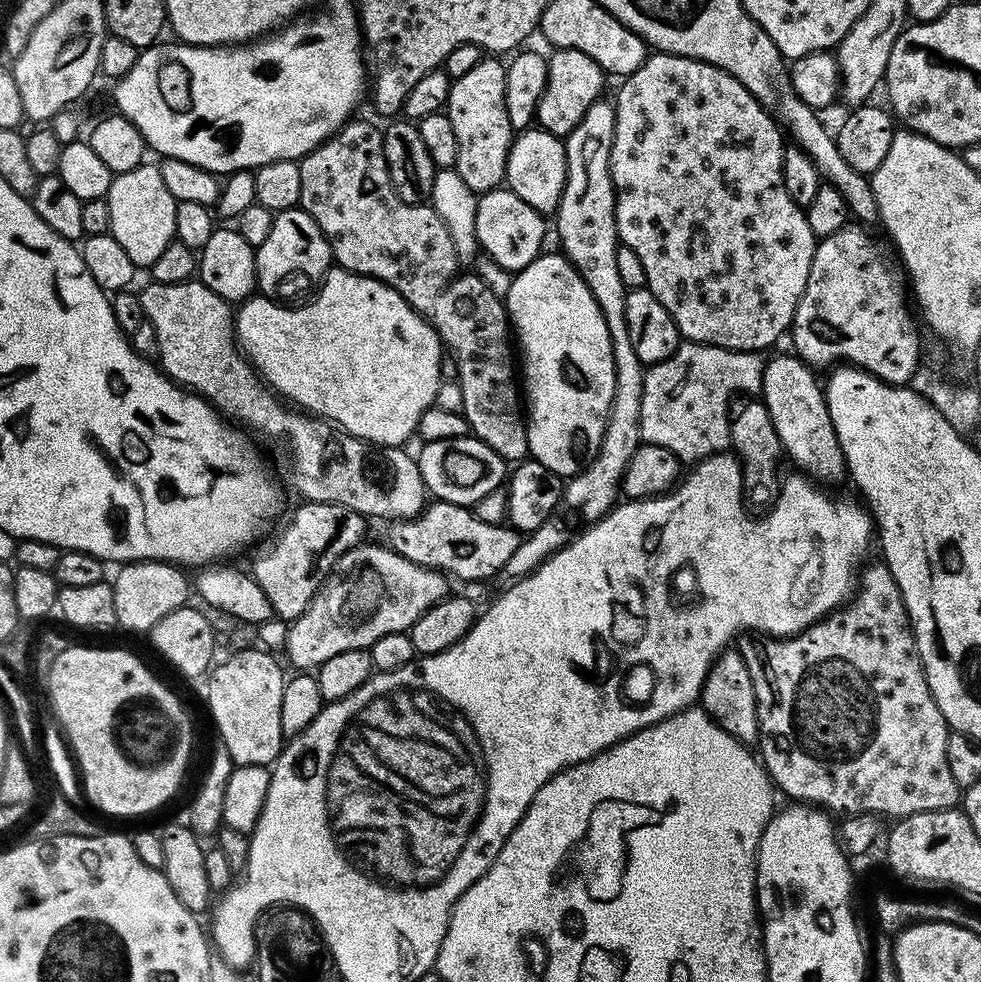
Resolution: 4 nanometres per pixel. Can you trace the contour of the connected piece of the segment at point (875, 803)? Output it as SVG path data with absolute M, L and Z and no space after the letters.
M871 564L859 573L852 599L844 607L837 608L829 616L810 625L796 636L773 638L763 634L744 634L739 637L740 657L746 662L746 670L750 670L750 682L754 682L754 698L760 727L759 759L773 785L779 791L781 788L789 796L789 801L815 806L832 814L841 812L841 817L844 818L866 814L879 818L903 818L919 812L941 812L947 808L956 808L962 800L962 789L950 774L950 762L946 762L946 742L950 729L942 710L938 710L934 702L934 694L930 694L930 686L926 682L926 674L912 633L912 620L902 598L902 590L898 590L898 582L894 582L894 574L890 574L887 564Z

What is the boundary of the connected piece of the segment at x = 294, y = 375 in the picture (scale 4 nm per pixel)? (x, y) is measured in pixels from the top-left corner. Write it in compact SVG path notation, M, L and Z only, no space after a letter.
M336 266L324 277L316 294L317 296L309 304L304 304L301 308L283 308L280 305L283 303L277 302L264 294L256 294L243 301L234 312L236 342L240 346L242 355L252 363L261 380L289 405L313 416L319 416L321 420L327 420L352 436L357 436L360 440L381 448L399 448L407 445L407 440L416 436L416 427L422 418L422 414L427 408L433 407L437 397L439 397L439 388L442 383L442 376L440 376L440 352L442 356L440 336L428 325L427 320L423 320L404 301L402 294L395 292L391 286L385 284L382 280L375 280L369 276L358 276L354 272L348 272L346 269Z

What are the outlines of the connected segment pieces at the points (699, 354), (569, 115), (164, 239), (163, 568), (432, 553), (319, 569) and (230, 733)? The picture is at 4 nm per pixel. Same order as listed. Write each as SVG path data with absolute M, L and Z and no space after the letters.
M683 341L675 354L644 371L640 439L643 443L663 446L674 453L681 463L691 466L708 456L725 452L731 447L731 417L728 402L734 392L761 393L767 361L758 352L731 351L724 347Z
M557 48L548 56L548 77L546 90L542 90L542 98L538 102L535 123L544 131L561 138L569 134L583 120L583 115L590 106L601 99L605 94L604 80L606 74L590 58L590 54L582 54L582 50L573 48Z
M145 162L138 165L134 170L119 173L113 179L107 197L110 206L110 226L112 227L111 235L118 242L122 242L122 250L130 254L130 262L136 264L137 269L151 269L152 263L162 255L162 250L175 237L174 230L174 210L178 201L166 190L166 182L162 182L162 174L155 163Z
M142 560L125 563L121 568L124 569L117 574L116 580L111 581L116 622L121 629L151 633L152 627L162 622L166 614L174 614L174 610L189 603L190 580L183 576L185 573L177 565L165 564L163 560Z
M444 500L429 503L424 511L411 520L397 520L388 532L387 547L397 552L402 558L414 562L423 568L432 568L435 572L442 572L449 578L457 576L460 580L488 580L499 577L502 566L510 562L514 550L518 550L522 536L515 528L501 524L482 522L475 516L471 507L462 504L448 504Z
M301 503L301 508L292 512L292 517L284 524L284 529L273 538L256 556L256 561L250 567L250 575L256 580L266 598L270 600L275 615L286 621L296 620L310 606L314 594L319 590L321 583L328 577L330 569L336 565L336 560L346 550L355 548L365 539L365 517L359 516L354 510L337 504Z
M255 647L244 648L221 664L219 661L207 677L208 708L220 731L219 743L230 754L236 766L275 764L286 740L282 730L282 690L286 672L280 669L271 651Z

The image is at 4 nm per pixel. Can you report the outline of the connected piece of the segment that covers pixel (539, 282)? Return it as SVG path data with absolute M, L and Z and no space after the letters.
M559 251L547 252L511 277L506 307L518 345L518 356L524 359L524 372L528 375L526 423L531 459L542 462L542 466L554 470L561 478L571 478L587 468L598 454L598 446L602 446L602 434L614 398L616 367L610 330L606 330L606 318L598 302L594 302L590 286L582 282L567 256Z

